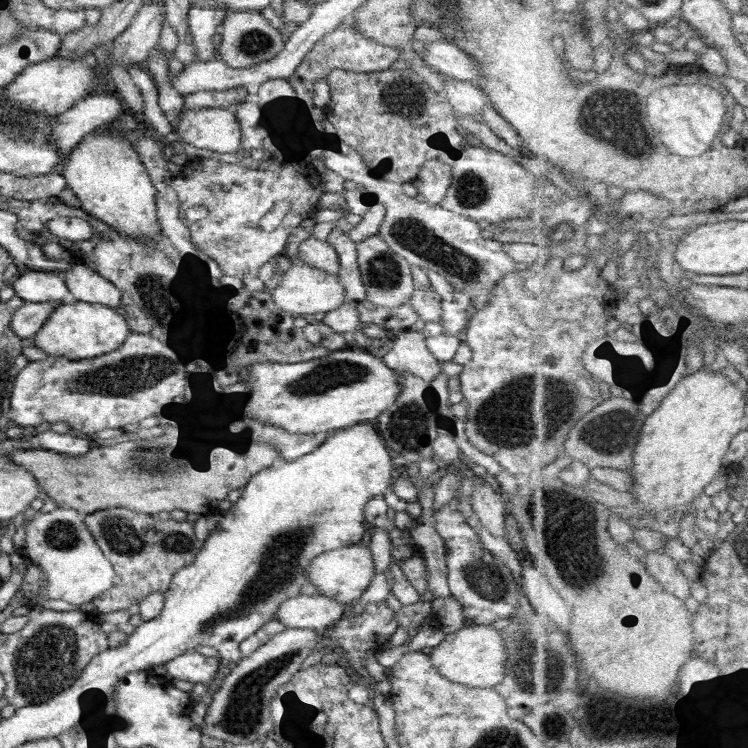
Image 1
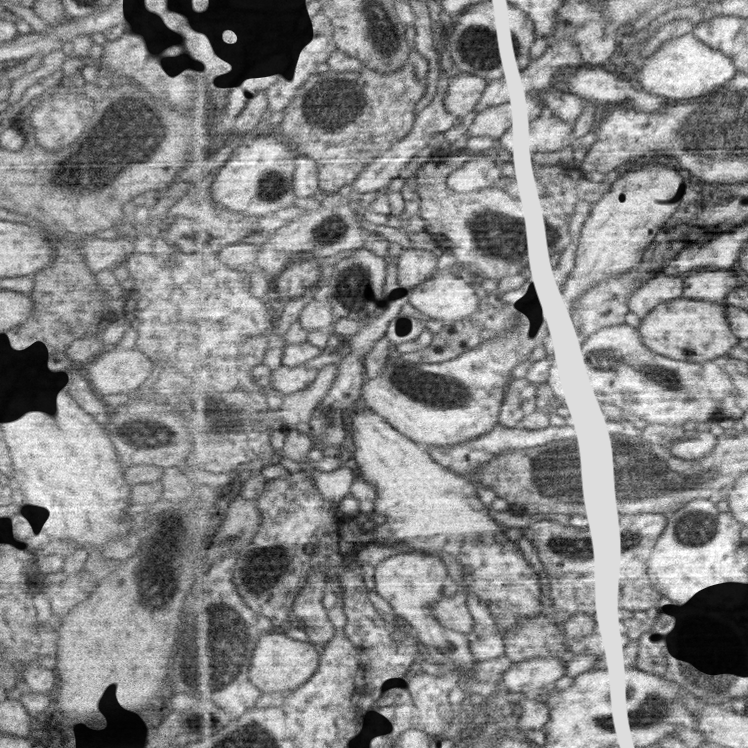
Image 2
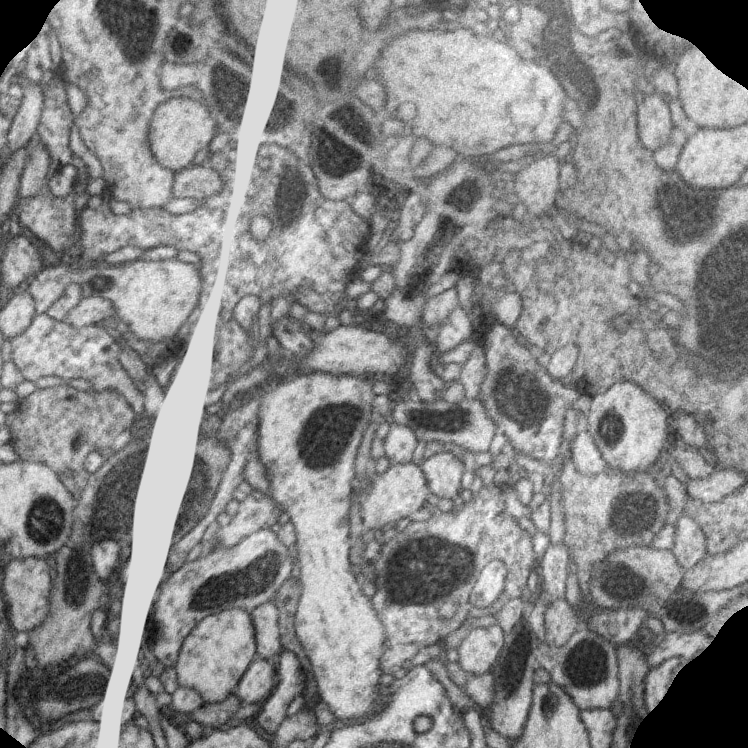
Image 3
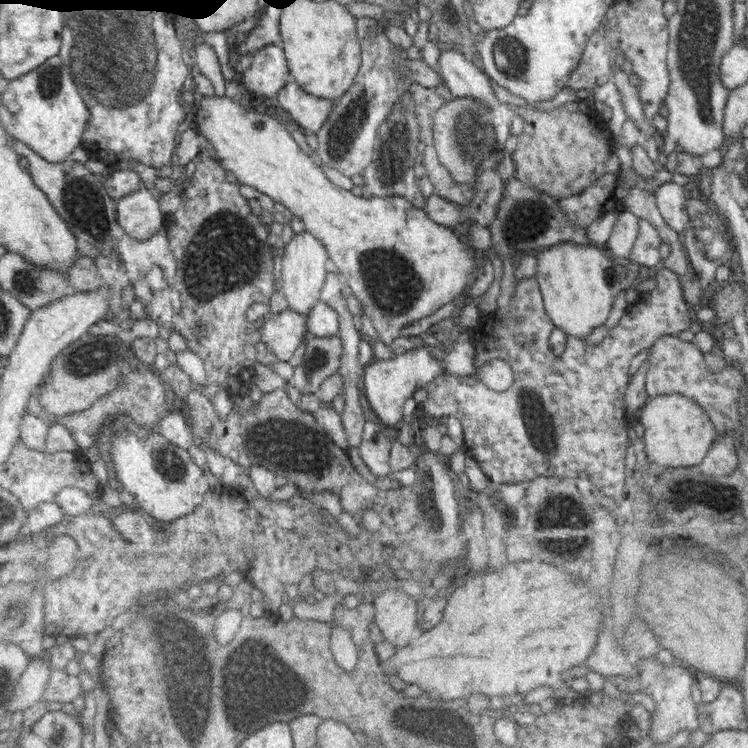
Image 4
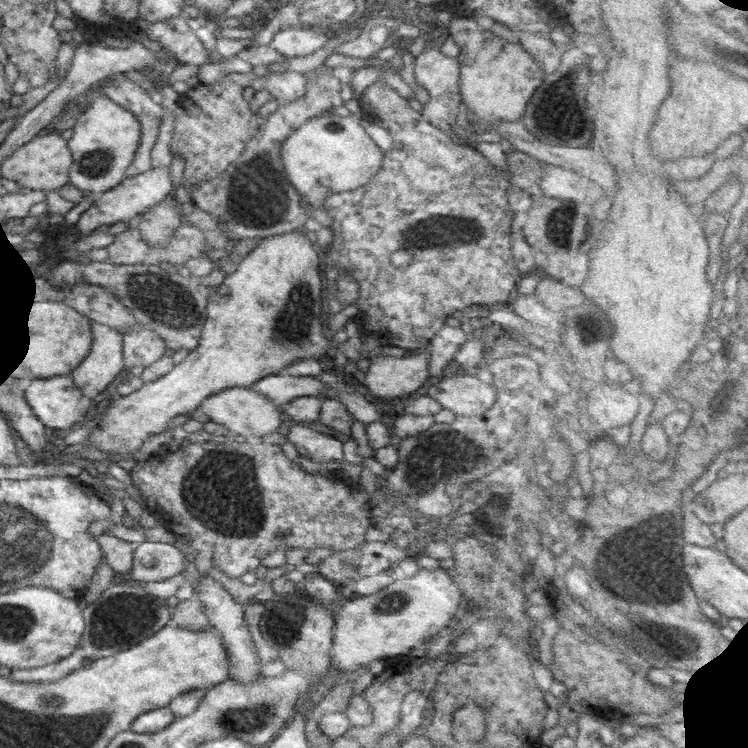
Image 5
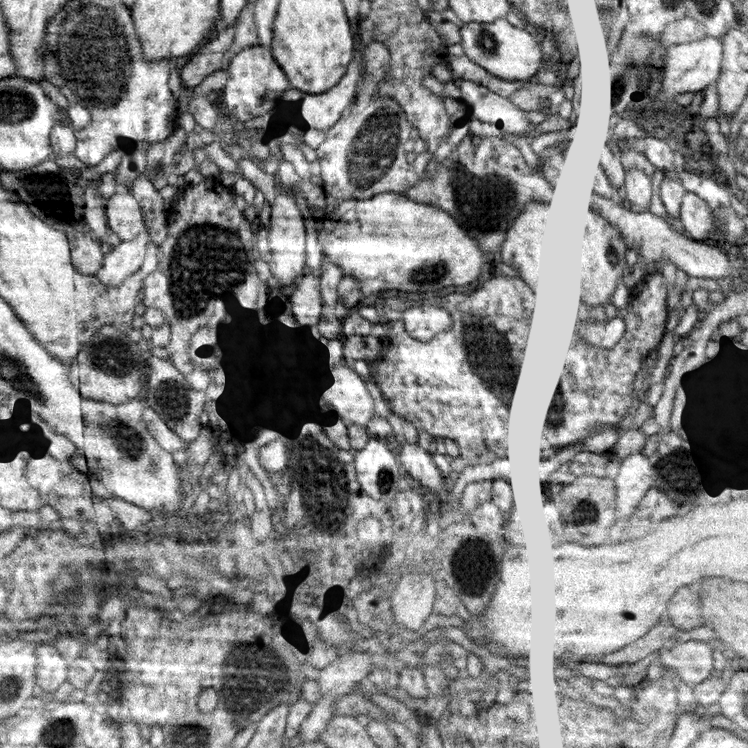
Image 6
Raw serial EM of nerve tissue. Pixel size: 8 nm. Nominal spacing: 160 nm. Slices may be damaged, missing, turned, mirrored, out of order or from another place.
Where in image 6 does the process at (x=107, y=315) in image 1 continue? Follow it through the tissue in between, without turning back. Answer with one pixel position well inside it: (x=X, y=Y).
(x=312, y=37)

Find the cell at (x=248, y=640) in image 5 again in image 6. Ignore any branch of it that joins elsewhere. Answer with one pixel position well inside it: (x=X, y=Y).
(x=126, y=256)

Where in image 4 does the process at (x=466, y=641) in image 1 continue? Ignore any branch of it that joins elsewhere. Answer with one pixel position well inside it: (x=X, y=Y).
(x=679, y=432)

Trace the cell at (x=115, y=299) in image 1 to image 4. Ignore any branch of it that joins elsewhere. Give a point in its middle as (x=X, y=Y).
(x=310, y=110)

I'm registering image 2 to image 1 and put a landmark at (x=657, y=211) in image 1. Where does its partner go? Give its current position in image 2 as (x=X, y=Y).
(x=82, y=212)

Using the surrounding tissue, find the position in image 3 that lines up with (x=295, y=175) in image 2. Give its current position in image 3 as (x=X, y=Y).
(x=599, y=445)

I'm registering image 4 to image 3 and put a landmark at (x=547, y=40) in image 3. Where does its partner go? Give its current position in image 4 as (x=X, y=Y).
(x=463, y=737)

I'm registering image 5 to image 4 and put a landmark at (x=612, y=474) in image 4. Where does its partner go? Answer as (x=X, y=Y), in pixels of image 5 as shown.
(x=532, y=170)

